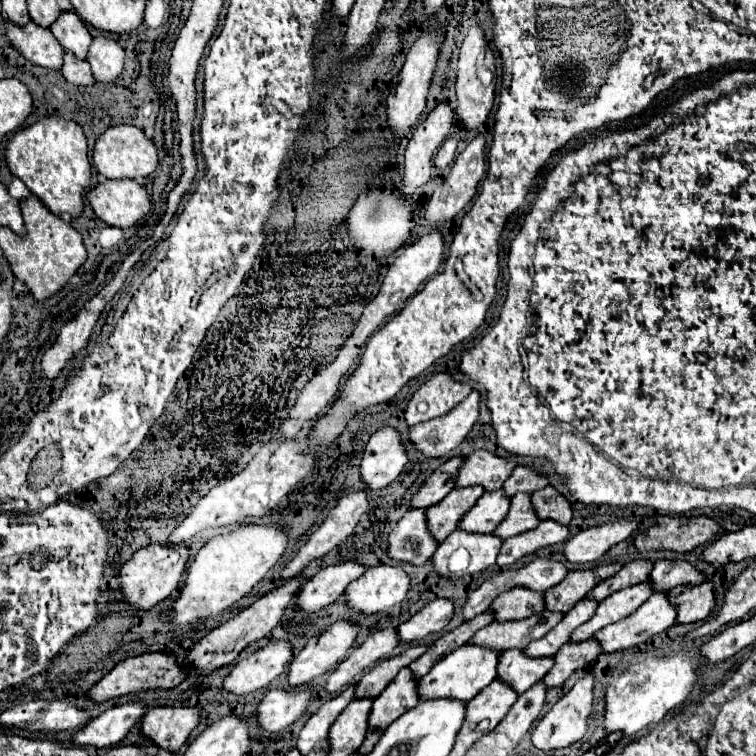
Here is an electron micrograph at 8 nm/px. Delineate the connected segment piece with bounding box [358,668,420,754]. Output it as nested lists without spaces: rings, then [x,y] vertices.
[[[402,668],[398,676],[388,684],[388,688],[374,700],[368,722],[368,734],[362,746],[358,748],[360,754],[368,754],[376,746],[376,740],[380,740],[380,732],[384,732],[388,724],[392,724],[398,716],[402,716],[420,702],[416,682],[418,680],[416,676],[412,676],[412,670]]]

